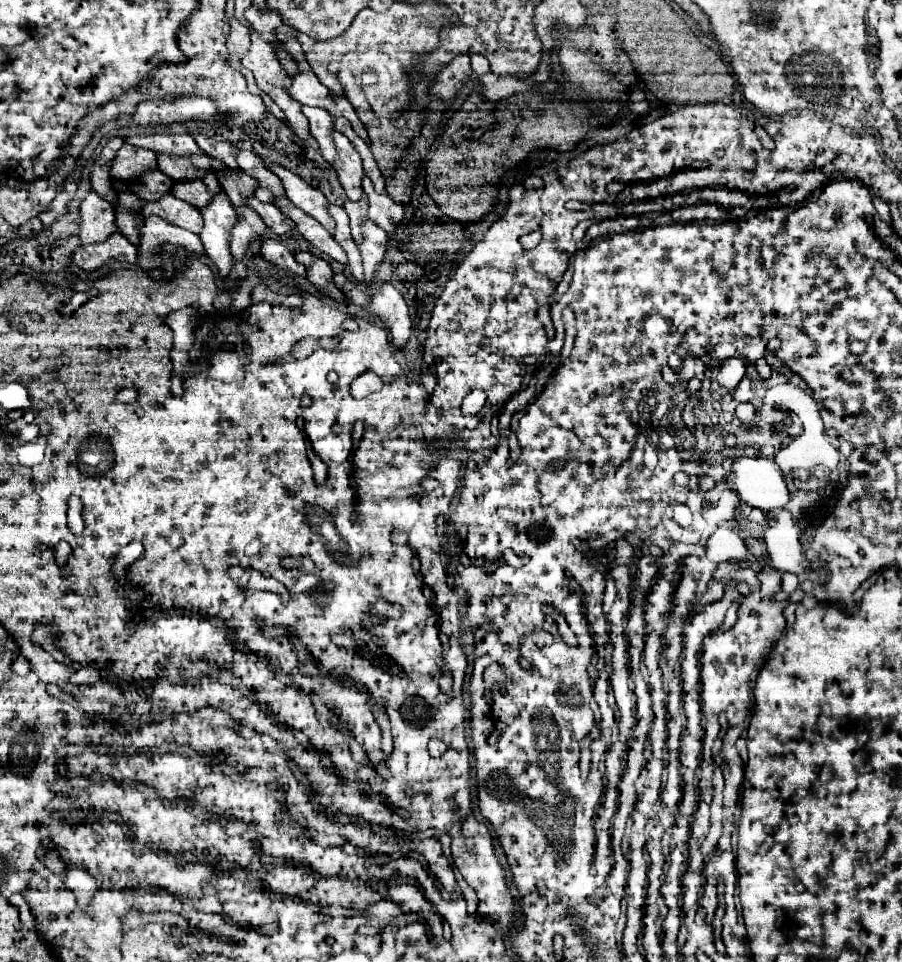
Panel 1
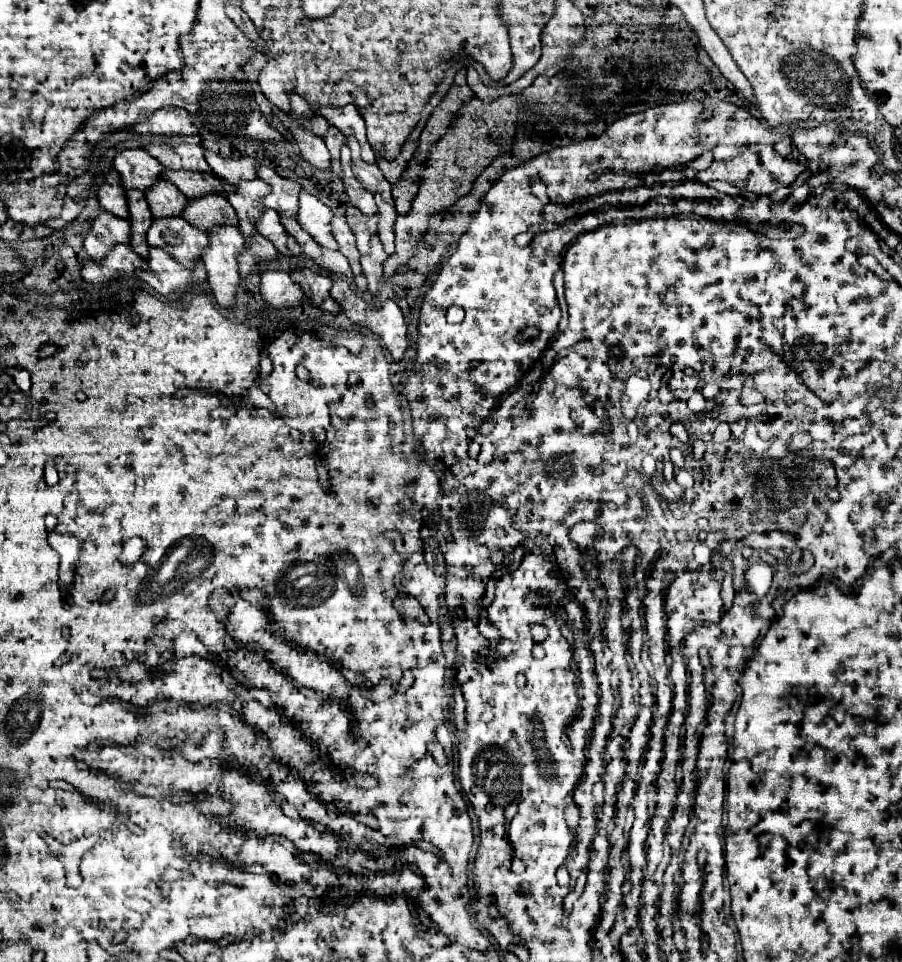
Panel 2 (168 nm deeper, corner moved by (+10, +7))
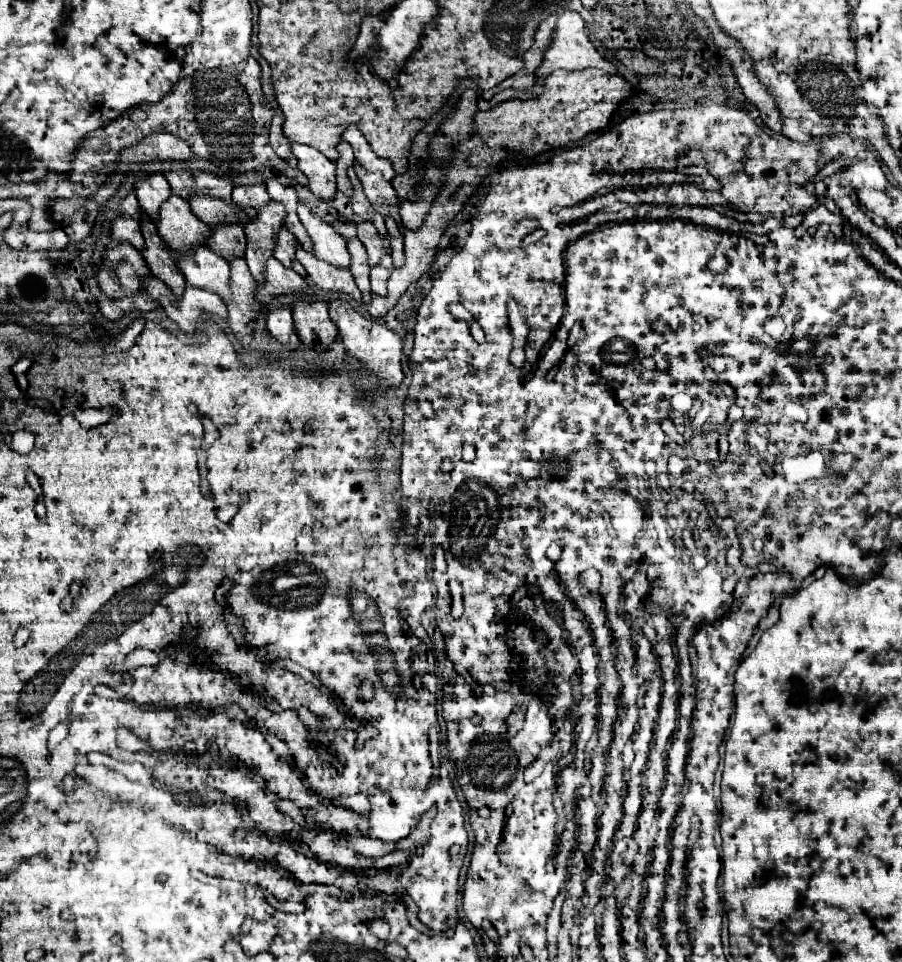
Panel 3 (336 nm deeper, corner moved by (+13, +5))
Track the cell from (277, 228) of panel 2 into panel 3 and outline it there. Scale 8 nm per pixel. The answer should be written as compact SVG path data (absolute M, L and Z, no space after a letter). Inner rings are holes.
M282 228L276 240L276 248L274 248L274 258L278 258L286 268L292 268L292 260L294 260L294 250L298 248L298 240L296 236L288 230Z

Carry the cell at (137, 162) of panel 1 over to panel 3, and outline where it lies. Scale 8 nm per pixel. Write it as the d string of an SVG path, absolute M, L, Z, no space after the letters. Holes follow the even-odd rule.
M162 174L144 176L136 184L136 198L138 198L142 210L146 210L146 214L150 214L152 222L156 222L158 206L162 206L162 202L166 202L166 198L170 198L170 184Z

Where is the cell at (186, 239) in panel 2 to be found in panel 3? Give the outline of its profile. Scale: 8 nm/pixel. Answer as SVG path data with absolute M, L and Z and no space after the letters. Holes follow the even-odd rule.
M196 246L186 256L180 256L174 250L172 254L178 258L178 268L184 274L188 286L214 290L214 294L218 294L226 304L226 298L230 298L230 266L224 258L206 246Z

